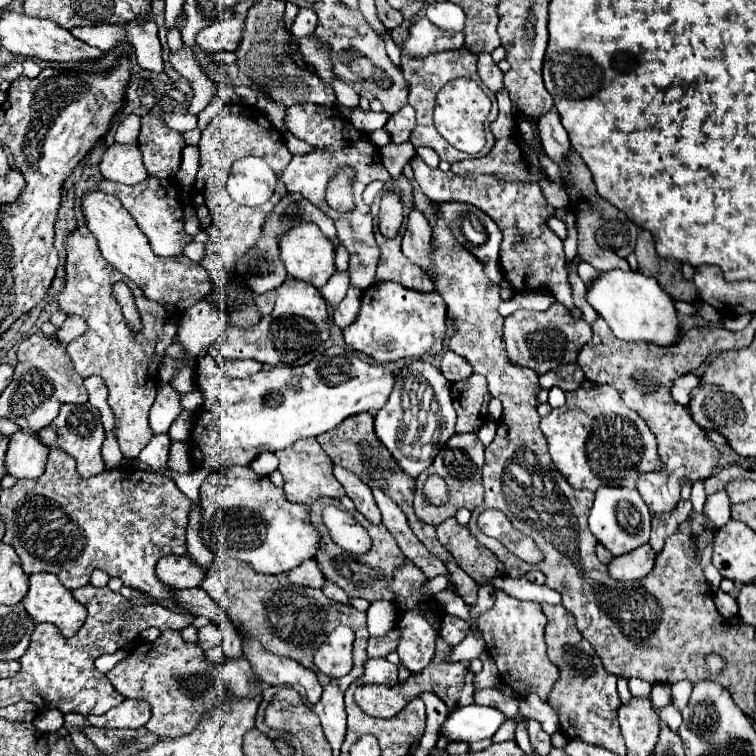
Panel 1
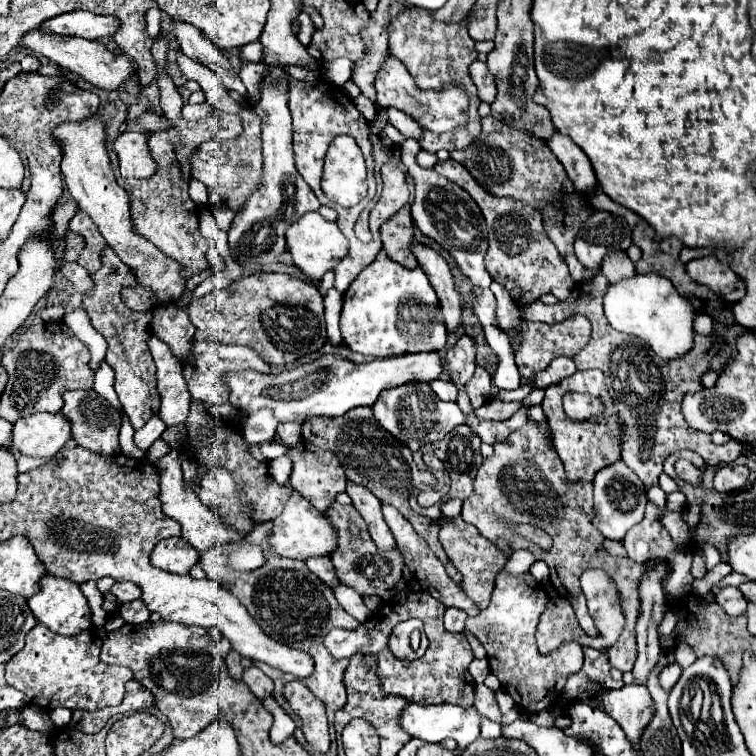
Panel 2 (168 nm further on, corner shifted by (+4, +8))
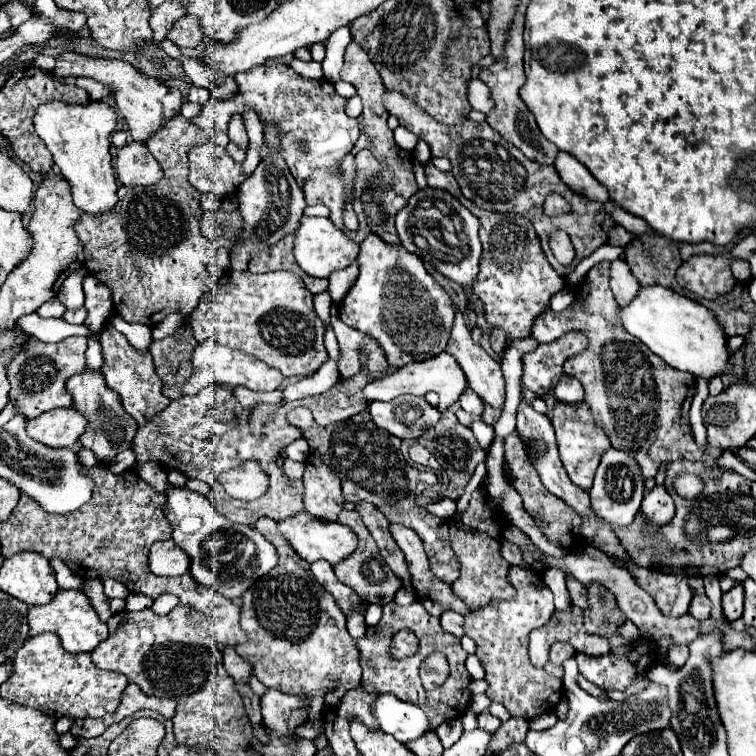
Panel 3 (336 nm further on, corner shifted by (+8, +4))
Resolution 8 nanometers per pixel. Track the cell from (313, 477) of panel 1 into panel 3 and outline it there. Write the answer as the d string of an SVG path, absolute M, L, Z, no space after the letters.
M307 461L305 465L305 511L313 517L335 521L345 499L341 493L339 477L321 461Z

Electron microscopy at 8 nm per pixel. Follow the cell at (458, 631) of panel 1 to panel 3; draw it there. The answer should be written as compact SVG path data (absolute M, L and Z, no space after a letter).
M445 611L441 615L441 625L445 631L453 633L455 637L463 637L465 631L463 631L463 615L455 613L455 611Z

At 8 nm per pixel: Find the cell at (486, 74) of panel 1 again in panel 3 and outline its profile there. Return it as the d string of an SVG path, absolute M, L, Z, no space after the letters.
M471 79L471 81L469 81L467 97L469 97L471 107L477 109L477 111L481 111L483 115L489 115L489 113L493 111L493 107L495 107L487 85L485 85L483 81L479 81L479 79Z

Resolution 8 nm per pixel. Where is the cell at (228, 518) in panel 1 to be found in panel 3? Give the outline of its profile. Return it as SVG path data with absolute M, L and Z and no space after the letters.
M309 513L295 515L291 519L285 519L279 525L279 531L285 535L285 539L291 543L291 547L303 557L307 563L325 559L331 565L347 559L355 549L357 549L357 535L347 527L337 521L319 521L317 517L311 517Z

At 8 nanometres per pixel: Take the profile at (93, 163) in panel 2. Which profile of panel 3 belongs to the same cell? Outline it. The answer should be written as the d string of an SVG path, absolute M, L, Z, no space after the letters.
M89 99L85 105L49 101L49 103L41 103L37 107L33 121L35 121L37 135L45 141L47 149L53 155L53 161L61 169L61 175L71 183L75 205L91 215L111 211L109 207L115 205L115 201L117 201L117 183L115 183L115 175L113 175L113 167L111 167L111 153L109 153L111 133L115 131L115 125L117 125L115 111L105 101L93 101L93 99Z

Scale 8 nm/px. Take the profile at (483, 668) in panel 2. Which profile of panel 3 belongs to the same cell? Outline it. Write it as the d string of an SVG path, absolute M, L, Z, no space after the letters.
M477 655L467 657L467 671L473 679L483 679L483 667L481 667L481 661L477 661Z

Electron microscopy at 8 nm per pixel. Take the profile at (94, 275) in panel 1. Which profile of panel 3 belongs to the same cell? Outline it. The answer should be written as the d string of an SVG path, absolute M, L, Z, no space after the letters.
M113 325L103 327L103 333L99 335L99 343L101 343L101 353L103 353L103 367L101 367L103 377L107 385L121 395L125 411L133 415L139 425L143 425L143 421L149 421L155 413L161 413L171 403L161 393L163 383L159 381L159 375L155 373L153 357L149 351L133 349L129 341L117 329L113 329Z

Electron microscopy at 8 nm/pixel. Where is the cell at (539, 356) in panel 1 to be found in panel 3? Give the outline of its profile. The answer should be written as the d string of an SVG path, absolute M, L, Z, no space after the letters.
M567 333L553 343L543 343L523 357L523 385L535 395L551 393L563 375L563 361L587 347L583 333Z

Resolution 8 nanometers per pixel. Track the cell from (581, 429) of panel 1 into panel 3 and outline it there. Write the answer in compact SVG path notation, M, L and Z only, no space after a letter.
M581 401L577 405L557 403L551 411L551 423L555 429L555 437L557 437L559 457L563 461L565 471L569 473L569 479L587 491L593 485L593 477L595 477L595 471L597 471L597 465L599 465L603 453L611 447L607 435L603 433L603 429L599 429L595 425L593 417L589 415L587 401Z

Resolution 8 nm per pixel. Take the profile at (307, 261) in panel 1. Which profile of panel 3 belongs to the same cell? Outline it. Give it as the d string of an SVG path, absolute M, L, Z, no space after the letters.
M303 217L299 231L295 233L295 259L299 267L311 277L329 277L333 271L345 269L359 255L359 245L339 231L329 217Z

